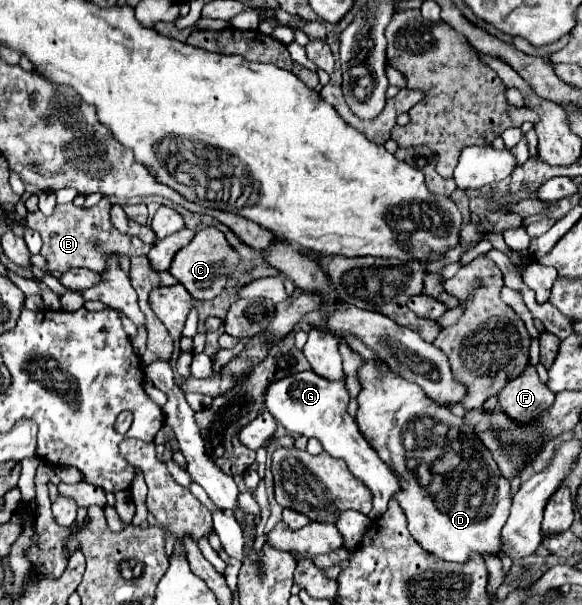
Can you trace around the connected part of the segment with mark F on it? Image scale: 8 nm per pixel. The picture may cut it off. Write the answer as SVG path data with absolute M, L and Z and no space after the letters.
M532 366L526 372L506 384L506 388L498 394L500 408L510 420L518 424L530 424L540 418L540 414L554 404L554 394L546 384L540 382L536 370Z

